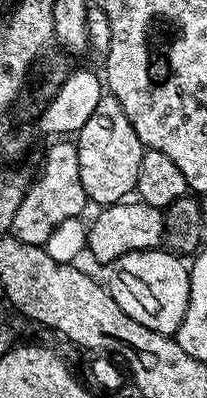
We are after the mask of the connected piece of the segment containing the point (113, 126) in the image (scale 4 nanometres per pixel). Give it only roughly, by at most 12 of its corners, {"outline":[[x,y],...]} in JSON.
{"outline":[[105,94],[74,143],[93,205],[135,193],[146,149]]}

